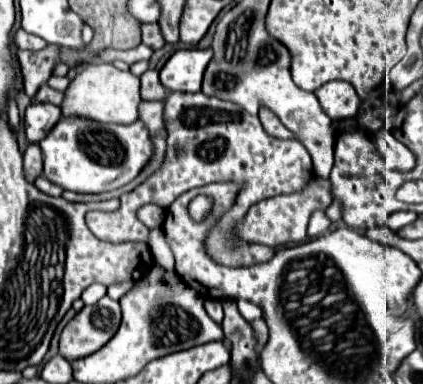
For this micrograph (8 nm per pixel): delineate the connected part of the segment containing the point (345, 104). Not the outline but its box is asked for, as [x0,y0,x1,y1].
[317,82,361,120]

